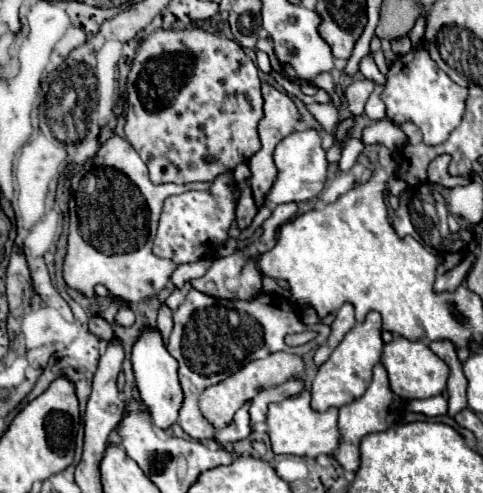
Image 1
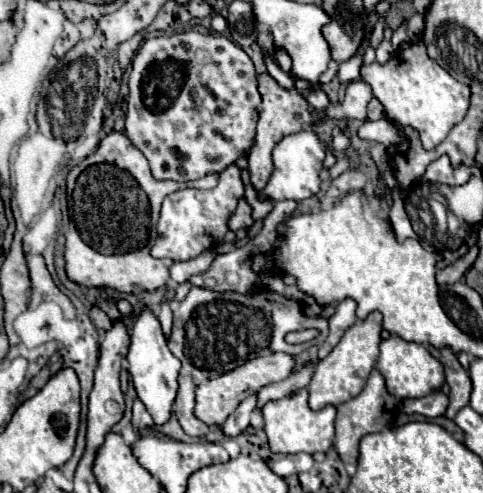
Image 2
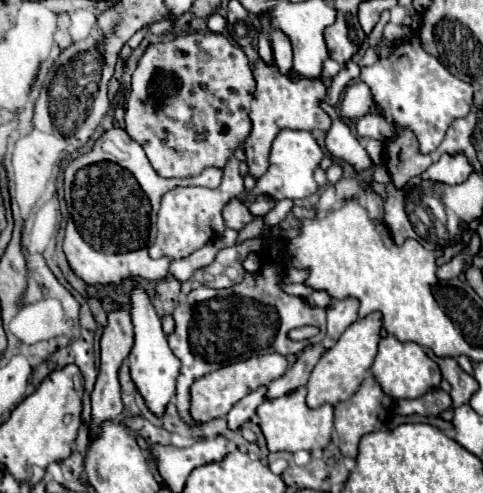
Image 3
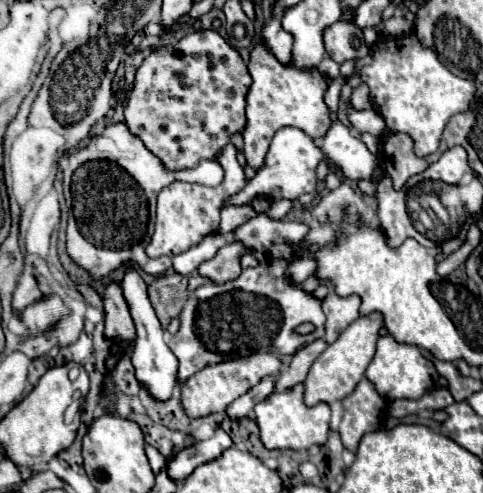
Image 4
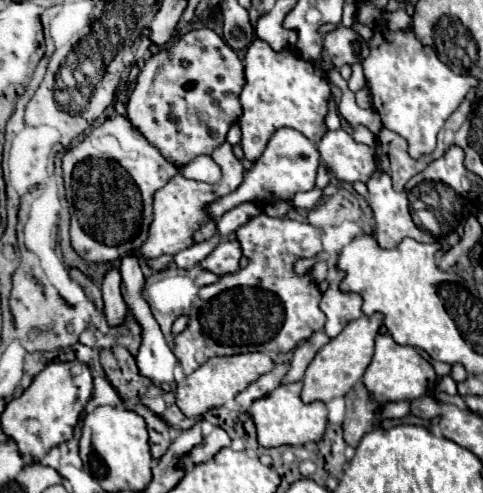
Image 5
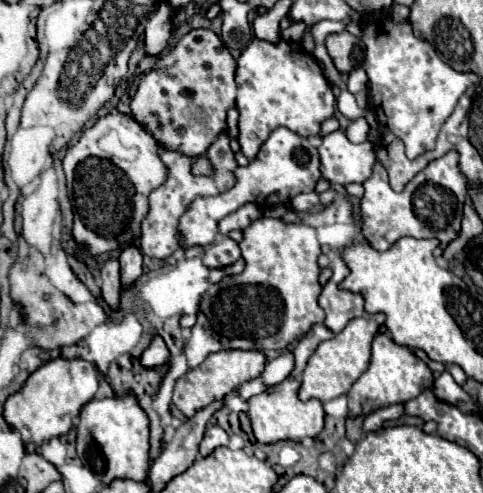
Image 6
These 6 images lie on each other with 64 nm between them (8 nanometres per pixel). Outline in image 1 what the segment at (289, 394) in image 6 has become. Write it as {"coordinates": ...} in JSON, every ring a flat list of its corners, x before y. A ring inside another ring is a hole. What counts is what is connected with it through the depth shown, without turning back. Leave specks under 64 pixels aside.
{"coordinates":[[300,392,300,396,286,398,268,408,268,436,272,440,272,450,276,454,294,454,316,458,320,454,334,454,340,444,338,430,338,410,330,408,326,412,316,412,310,408,310,392]]}

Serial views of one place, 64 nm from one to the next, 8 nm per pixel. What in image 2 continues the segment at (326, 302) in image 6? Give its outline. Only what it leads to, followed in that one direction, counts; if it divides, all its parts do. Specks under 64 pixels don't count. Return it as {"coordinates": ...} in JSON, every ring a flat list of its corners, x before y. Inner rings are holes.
{"coordinates":[[346,298,336,306,336,314,328,320,330,322,330,334,324,340,324,344,318,350,318,358,326,358,330,354,330,350,340,342,340,338,344,336,344,332,356,322,356,302]]}

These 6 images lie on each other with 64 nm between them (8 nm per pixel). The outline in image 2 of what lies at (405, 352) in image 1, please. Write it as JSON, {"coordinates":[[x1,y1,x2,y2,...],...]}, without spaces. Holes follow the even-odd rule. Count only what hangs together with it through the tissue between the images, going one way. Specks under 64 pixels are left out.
{"coordinates":[[390,336,388,340,382,340,376,368,386,378,388,392,396,398,422,398,442,388,444,384,444,366,422,344,406,342,400,336]]}

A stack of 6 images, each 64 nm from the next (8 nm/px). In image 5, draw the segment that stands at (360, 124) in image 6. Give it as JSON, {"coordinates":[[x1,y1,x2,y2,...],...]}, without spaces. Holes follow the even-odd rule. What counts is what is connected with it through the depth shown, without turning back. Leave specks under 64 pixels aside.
{"coordinates":[[356,126,354,132,352,132,352,138,354,138,356,142,362,142,362,144,370,146,372,150,376,148,376,136,374,136,368,128,364,128,364,126]]}

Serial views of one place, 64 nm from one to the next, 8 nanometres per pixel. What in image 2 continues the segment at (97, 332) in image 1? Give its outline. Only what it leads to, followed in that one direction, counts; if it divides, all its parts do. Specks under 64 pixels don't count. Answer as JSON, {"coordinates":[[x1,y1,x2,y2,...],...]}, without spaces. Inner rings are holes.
{"coordinates":[[96,306,90,310,90,320,92,320,92,324,94,324,98,330,104,330,104,332,106,332,106,330,112,328,112,320,110,320,100,308,96,308]]}

